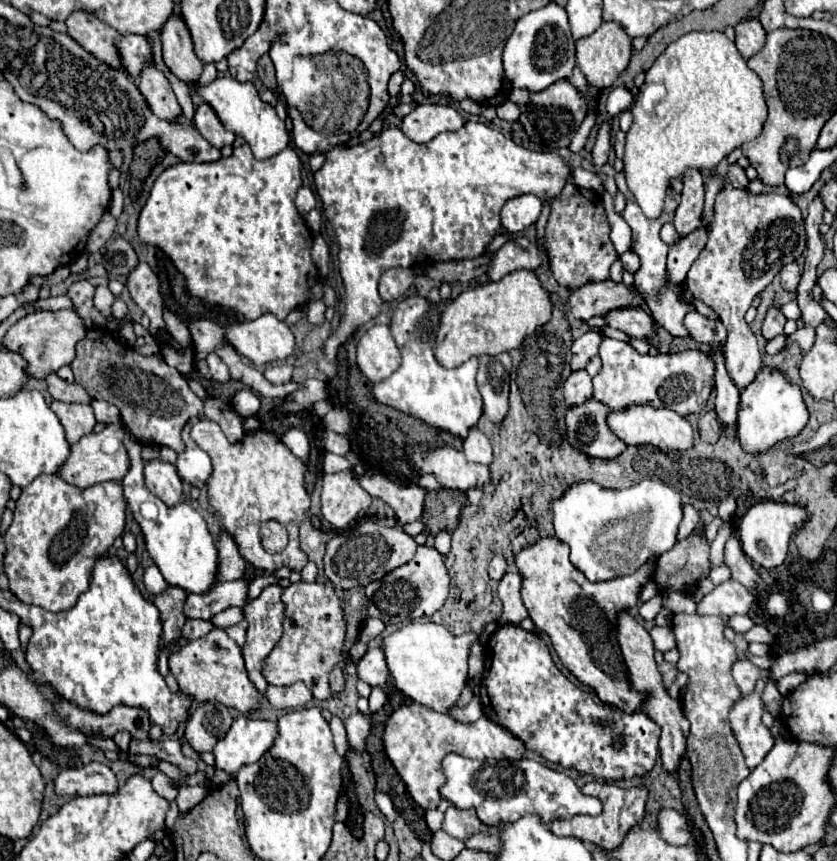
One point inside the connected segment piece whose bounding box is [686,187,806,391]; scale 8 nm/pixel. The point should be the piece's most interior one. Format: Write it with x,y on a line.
752,236

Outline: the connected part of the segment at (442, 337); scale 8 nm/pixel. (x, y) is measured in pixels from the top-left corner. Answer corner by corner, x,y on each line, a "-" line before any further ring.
520,269
504,275
500,281
488,281
474,289
466,289
446,303
446,309
440,313
434,357
442,367
452,369
466,363
470,357
512,351
518,349
524,337
534,333
536,327
548,323
548,319
550,301
546,289
532,271

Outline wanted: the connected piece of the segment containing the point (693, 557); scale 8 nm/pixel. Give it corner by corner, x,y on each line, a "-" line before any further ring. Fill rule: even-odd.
696,527
694,533
676,543
672,551
660,555
654,579
664,591
686,591
706,577
708,571
708,543
704,531

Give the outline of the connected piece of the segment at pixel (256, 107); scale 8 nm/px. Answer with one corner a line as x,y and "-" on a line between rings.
218,75
210,85
194,85
196,91
200,91
200,95
204,97
204,101
208,105
212,105
212,109
216,111
216,115
220,117
222,125
240,135
242,139
246,139
246,143
250,145
252,153
256,159
270,159
274,157
276,153
284,151
290,143
290,133
286,131
286,125
284,121
276,115
274,107
270,103
264,103
256,91
256,87
246,81
246,83
240,83
232,77
224,77
224,75

